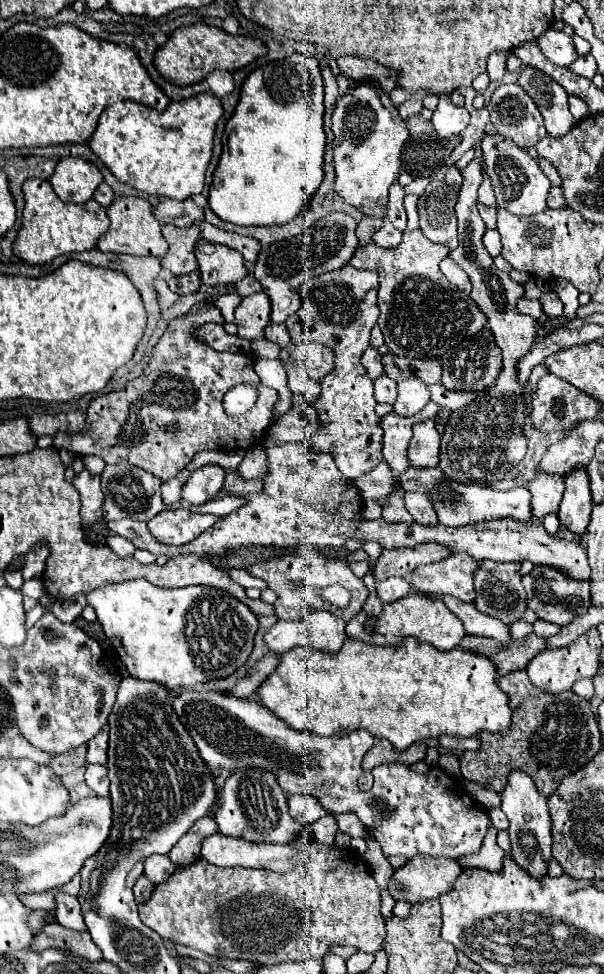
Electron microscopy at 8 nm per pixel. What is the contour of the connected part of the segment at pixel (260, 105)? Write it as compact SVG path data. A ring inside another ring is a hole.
M294 52L278 62L264 64L248 74L242 84L240 100L232 118L224 128L224 150L210 184L208 204L212 212L238 226L272 226L286 224L296 214L302 212L304 204L318 190L324 178L324 146L326 136L322 130L324 116L324 84L318 60L314 56Z

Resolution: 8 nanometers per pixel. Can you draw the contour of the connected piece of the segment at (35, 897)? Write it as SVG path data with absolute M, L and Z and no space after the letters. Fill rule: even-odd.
M46 890L46 892L42 892L42 894L26 894L26 896L24 896L24 904L26 904L26 908L28 908L28 904L30 904L32 910L34 910L34 908L44 908L44 910L48 910L48 906L56 906L54 896L56 896L56 892L50 892L50 890Z

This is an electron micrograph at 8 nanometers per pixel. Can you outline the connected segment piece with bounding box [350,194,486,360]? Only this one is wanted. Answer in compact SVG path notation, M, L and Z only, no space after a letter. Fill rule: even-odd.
M408 194L404 198L404 206L408 212L408 226L404 230L404 238L396 248L380 248L374 242L370 242L366 246L366 250L360 246L352 260L350 266L354 268L366 268L366 270L374 270L380 276L380 286L378 286L378 308L380 308L380 316L378 316L378 326L384 334L384 344L388 346L390 354L396 356L406 356L406 358L422 358L422 360L438 360L444 352L448 352L450 348L454 348L456 344L460 344L464 338L476 334L478 330L484 328L486 320L484 314L480 312L480 308L476 308L476 302L472 302L472 298L468 294L464 294L462 290L454 288L446 276L440 272L438 264L444 256L450 254L450 250L442 244L434 244L430 242L420 226L418 226L418 196Z

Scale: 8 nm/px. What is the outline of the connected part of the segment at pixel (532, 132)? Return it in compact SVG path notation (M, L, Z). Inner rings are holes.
M500 84L492 94L492 100L488 104L488 112L490 112L490 120L496 128L496 132L514 140L514 144L520 148L536 146L536 142L546 136L546 128L544 128L540 110L536 108L532 98L518 84Z

